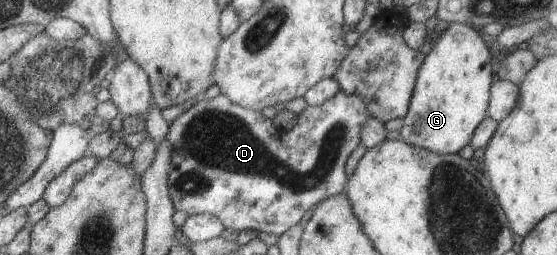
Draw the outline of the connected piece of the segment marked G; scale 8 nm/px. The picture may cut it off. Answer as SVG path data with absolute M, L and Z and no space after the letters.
M448 23L417 70L400 140L442 154L456 153L466 146L488 108L489 88L495 78L490 67L493 51L486 48L474 27Z

